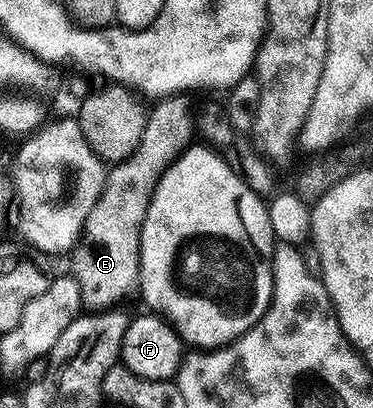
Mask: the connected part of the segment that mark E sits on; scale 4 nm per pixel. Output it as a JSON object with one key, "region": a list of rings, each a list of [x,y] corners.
{"region":[[[184,95],[167,96],[157,100],[147,112],[144,131],[140,137],[137,149],[122,163],[117,163],[109,168],[106,174],[105,185],[98,195],[97,203],[93,206],[80,236],[81,241],[75,244],[70,257],[72,257],[71,278],[77,284],[81,295],[82,306],[91,312],[111,310],[120,305],[120,301],[130,296],[137,290],[139,273],[140,237],[142,225],[147,215],[148,205],[159,183],[160,177],[170,167],[178,156],[191,144],[190,137],[194,135],[192,107]]]}

